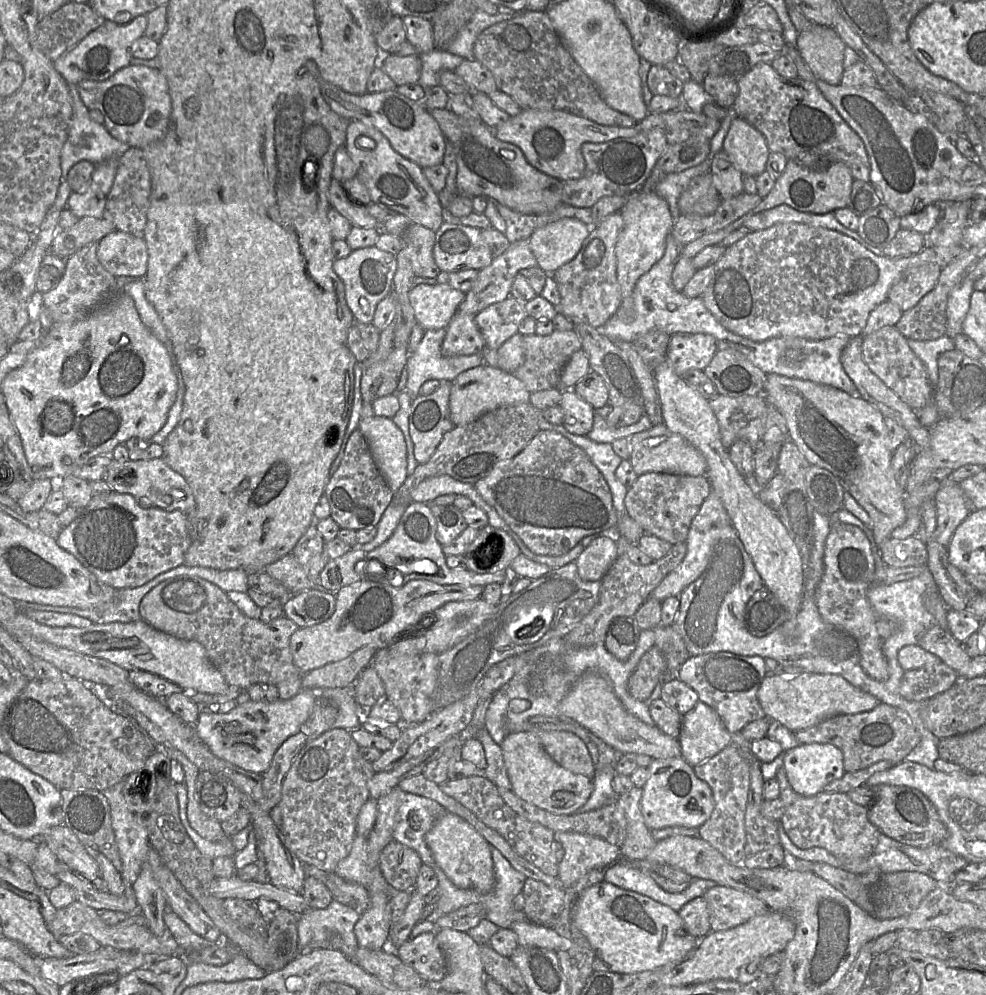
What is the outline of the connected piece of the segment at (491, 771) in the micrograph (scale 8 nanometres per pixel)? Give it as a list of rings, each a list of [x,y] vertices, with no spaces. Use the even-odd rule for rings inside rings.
[[[485,728],[478,731],[474,738],[481,742],[485,751],[487,766],[481,773],[498,789],[512,790],[501,747],[493,741]]]

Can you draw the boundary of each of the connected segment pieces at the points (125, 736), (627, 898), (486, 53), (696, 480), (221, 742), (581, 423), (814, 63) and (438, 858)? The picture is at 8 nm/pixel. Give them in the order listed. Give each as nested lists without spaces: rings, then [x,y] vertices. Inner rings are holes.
[[[63,676],[59,681],[33,679],[7,708],[1,732],[9,755],[59,789],[105,791],[135,771],[158,749],[156,743],[129,717],[110,709],[84,681]]]
[[[608,882],[590,886],[581,895],[576,910],[576,926],[586,936],[594,950],[593,970],[632,974],[659,969],[667,964],[678,964],[697,946],[699,940],[689,934],[678,912],[669,906],[635,891]]]
[[[526,11],[520,13],[518,16],[512,17],[509,20],[504,20],[502,22],[491,25],[490,27],[484,29],[477,37],[474,42],[474,57],[475,60],[483,64],[493,75],[498,90],[509,95],[522,110],[527,109],[538,109],[538,110],[560,110],[565,111],[583,118],[592,120],[598,124],[604,126],[618,126],[618,127],[632,127],[637,122],[631,116],[623,114],[617,110],[611,108],[607,103],[602,99],[598,89],[593,84],[593,82],[588,78],[580,66],[575,62],[567,49],[562,45],[556,31],[553,28],[552,22],[546,11]]]
[[[648,472],[638,476],[628,488],[625,511],[643,528],[645,535],[657,536],[674,546],[686,541],[693,518],[711,492],[705,476]]]
[[[302,689],[288,700],[278,699],[271,703],[250,700],[228,713],[200,714],[193,726],[198,737],[216,757],[244,770],[262,774],[270,767],[273,756],[281,744],[300,731],[317,699],[316,691]]]
[[[562,389],[560,406],[564,410],[564,428],[575,435],[587,435],[593,426],[595,409],[573,389]]]
[[[815,25],[809,31],[800,32],[798,34],[796,48],[816,78],[823,80],[831,85],[840,85],[844,72],[843,60],[846,44],[833,27]]]
[[[447,811],[425,836],[436,864],[449,880],[459,888],[486,894],[495,886],[492,846],[471,825],[456,814]]]

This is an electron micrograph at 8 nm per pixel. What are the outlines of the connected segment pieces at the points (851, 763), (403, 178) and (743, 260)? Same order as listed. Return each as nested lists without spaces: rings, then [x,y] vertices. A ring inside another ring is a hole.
[[[884,703],[870,711],[827,718],[805,730],[796,731],[795,737],[800,744],[829,743],[839,748],[843,753],[845,772],[856,772],[882,760],[900,763],[919,742],[919,734],[909,714]]]
[[[358,120],[350,121],[346,129],[345,149],[356,165],[356,177],[366,186],[372,203],[400,213],[411,223],[434,232],[444,223],[444,208],[422,168],[397,153],[379,130]]]
[[[780,223],[749,233],[726,251],[714,265],[714,276],[702,295],[703,302],[728,330],[755,342],[776,337],[822,340],[846,334],[860,336],[870,312],[887,300],[893,283],[908,269],[923,264],[945,267],[959,256],[965,245],[949,247],[928,244],[920,252],[898,258],[875,254],[838,231],[802,223]]]

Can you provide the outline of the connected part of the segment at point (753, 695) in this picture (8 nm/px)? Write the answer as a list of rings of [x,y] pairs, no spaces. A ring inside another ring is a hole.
[[[716,652],[690,656],[676,672],[676,678],[694,689],[699,701],[712,707],[726,729],[735,734],[753,721],[766,717],[757,693],[767,676],[765,660],[760,656],[742,656],[731,652]]]

